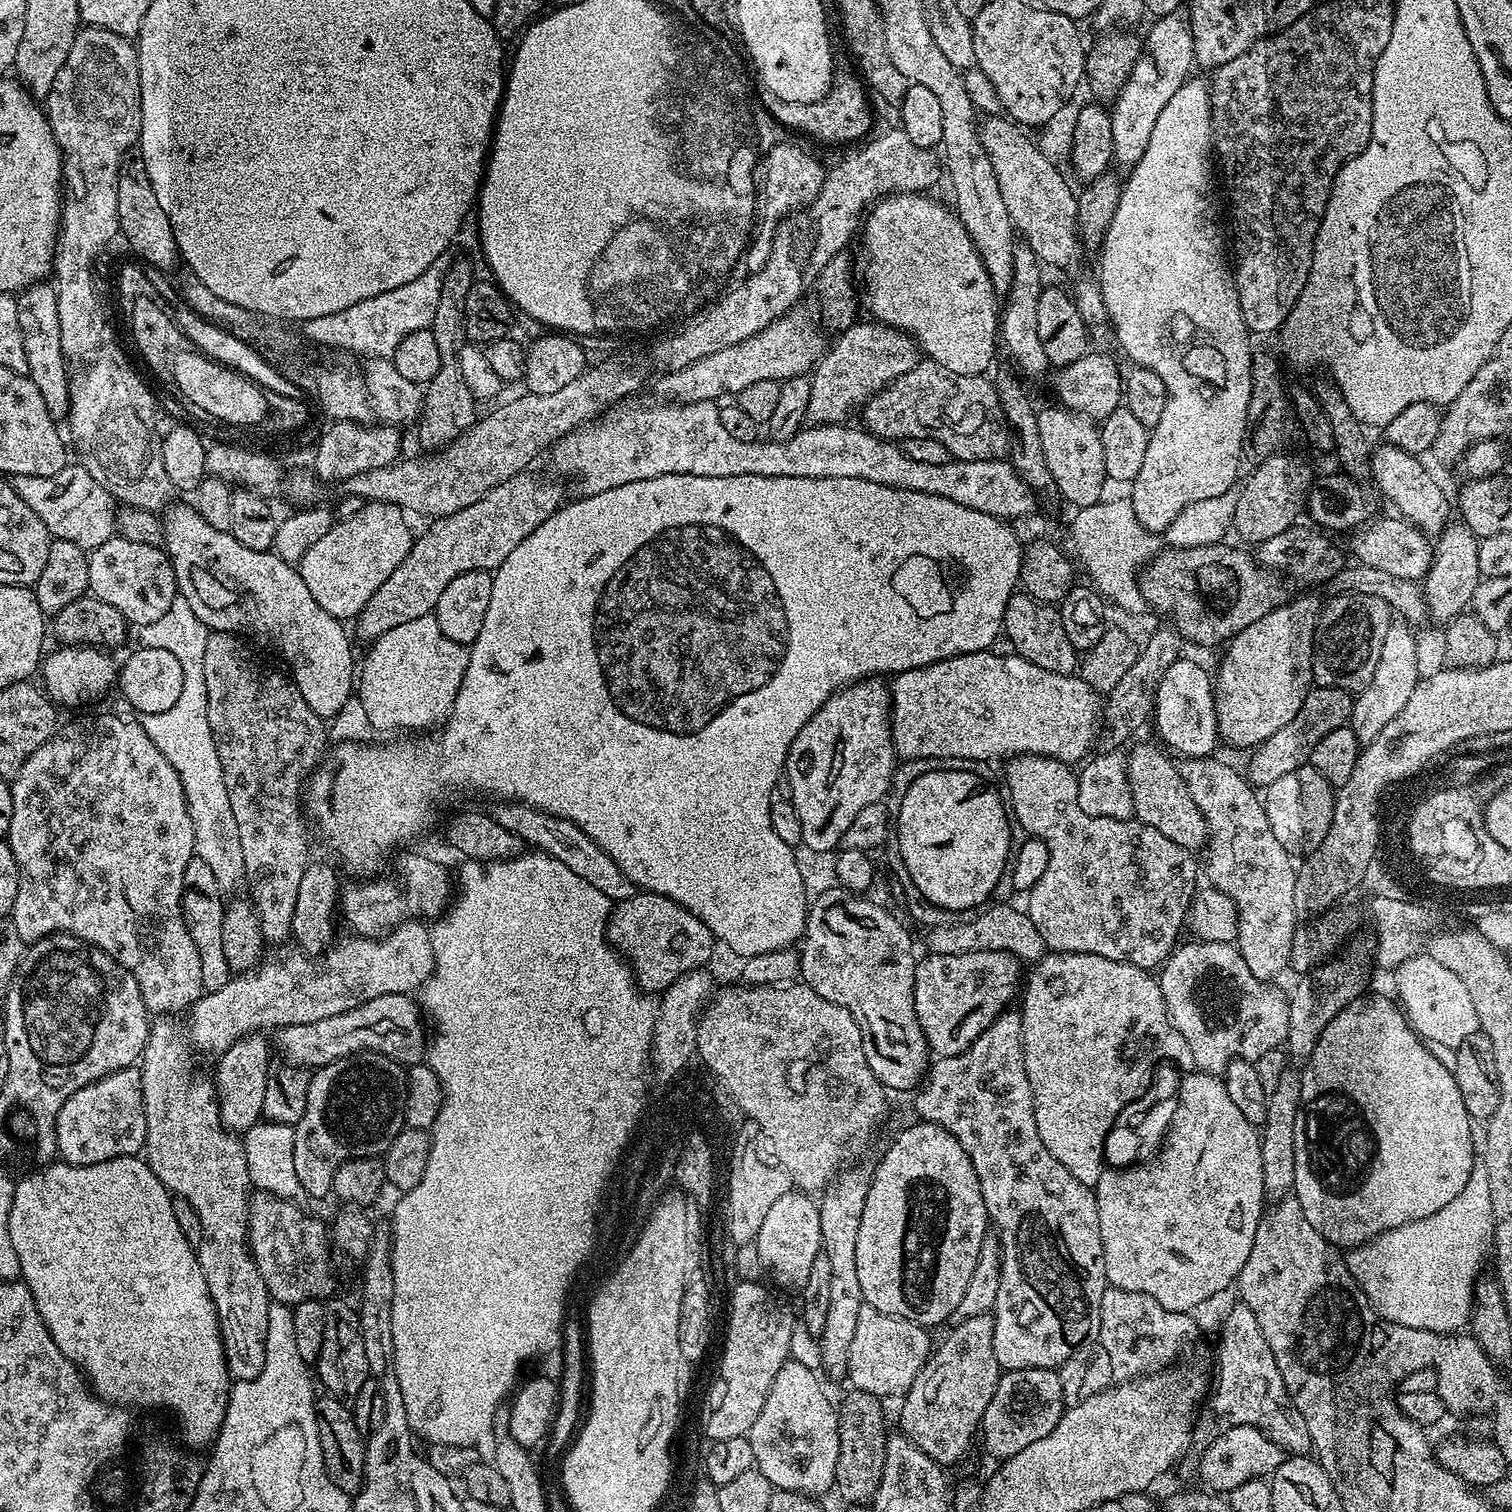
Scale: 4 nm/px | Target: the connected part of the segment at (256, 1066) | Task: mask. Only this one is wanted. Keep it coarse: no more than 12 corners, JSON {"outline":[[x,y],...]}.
{"outline":[[244,1036],[215,1061],[220,1121],[261,1123],[268,1044]]}

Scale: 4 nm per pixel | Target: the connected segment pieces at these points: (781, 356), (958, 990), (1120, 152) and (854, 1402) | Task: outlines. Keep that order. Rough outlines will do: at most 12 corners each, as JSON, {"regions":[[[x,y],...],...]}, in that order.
{"regions":[[[799,311],[659,377],[684,404],[811,373],[826,348]],[[929,955],[914,1004],[929,1049],[962,1054],[1017,999],[1021,961]],[[1179,17],[1152,23],[1109,116],[1130,170],[1194,66]],[[881,1397],[839,1401],[837,1492],[871,1505],[884,1469]]]}

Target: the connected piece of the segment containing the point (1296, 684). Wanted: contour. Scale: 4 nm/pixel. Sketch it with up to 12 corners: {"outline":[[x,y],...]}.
{"outline":[[1289,599],[1227,641],[1223,743],[1255,749],[1314,684],[1321,601]]}

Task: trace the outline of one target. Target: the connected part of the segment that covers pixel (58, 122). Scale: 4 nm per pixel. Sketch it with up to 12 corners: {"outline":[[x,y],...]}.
{"outline":[[81,27],[46,97],[72,184],[54,248],[65,357],[101,347],[92,263],[140,139],[135,43]]}

